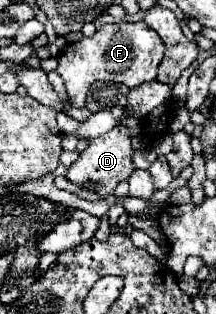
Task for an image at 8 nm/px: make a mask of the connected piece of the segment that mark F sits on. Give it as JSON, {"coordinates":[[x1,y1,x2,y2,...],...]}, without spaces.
{"coordinates":[[119,22,119,24,103,24,89,38,81,38,79,42,67,44,63,52,57,56,59,66,57,74,63,78,71,104,75,108,83,108,87,102,89,88,95,80,111,80,135,88,143,82,151,82,157,76,157,66,163,58,165,46,159,34,151,30,145,22]]}

